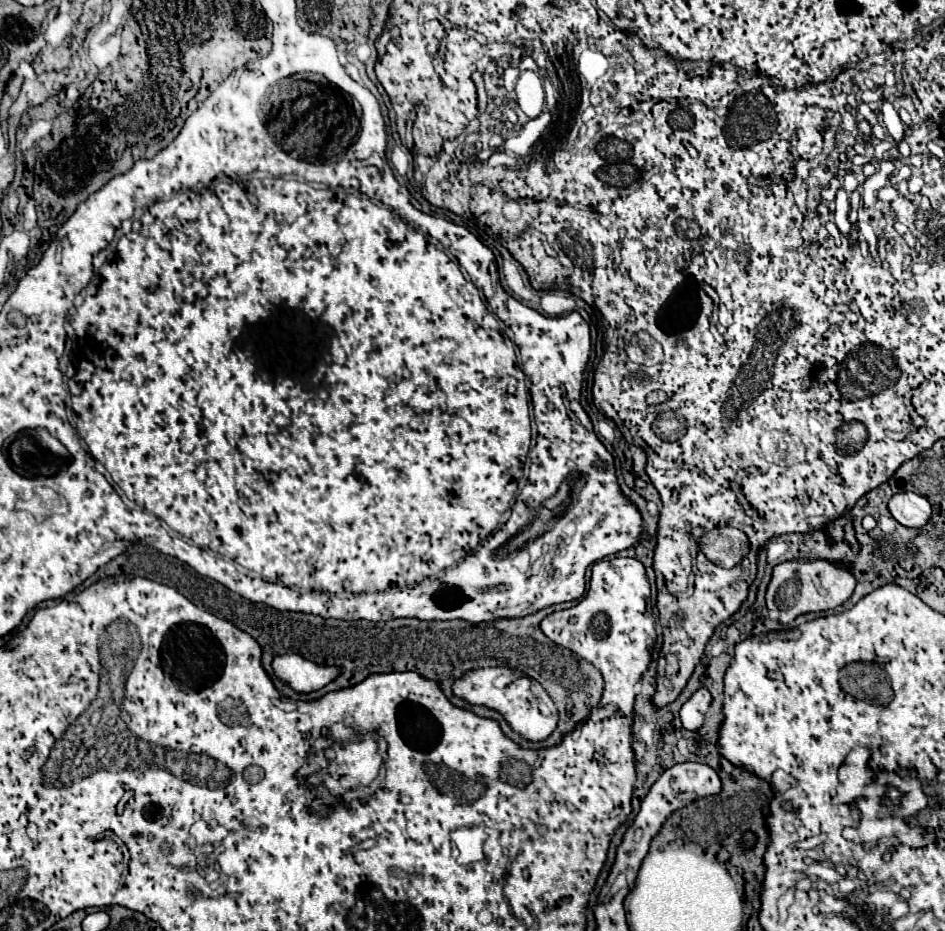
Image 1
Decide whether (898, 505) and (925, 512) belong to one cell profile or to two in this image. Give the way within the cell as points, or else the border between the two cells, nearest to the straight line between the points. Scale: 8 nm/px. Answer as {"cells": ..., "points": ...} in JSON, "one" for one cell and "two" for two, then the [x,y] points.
{"cells":"one","points":[[912,510]]}

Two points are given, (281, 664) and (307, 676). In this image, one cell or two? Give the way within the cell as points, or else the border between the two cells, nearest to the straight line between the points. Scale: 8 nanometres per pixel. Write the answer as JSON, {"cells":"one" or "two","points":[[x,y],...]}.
{"cells":"one","points":[[295,667]]}

